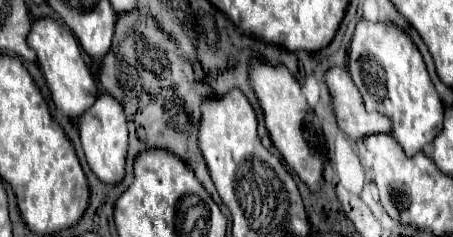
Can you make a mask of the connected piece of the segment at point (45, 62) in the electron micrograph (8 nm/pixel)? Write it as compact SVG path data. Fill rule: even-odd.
M37 18L31 24L27 44L37 54L39 68L47 80L47 86L51 90L51 98L57 110L61 110L69 118L79 118L81 112L85 112L93 104L93 100L99 96L99 86L95 84L91 70L85 66L73 34L61 22L53 18Z

